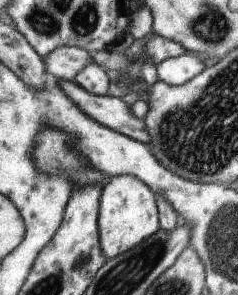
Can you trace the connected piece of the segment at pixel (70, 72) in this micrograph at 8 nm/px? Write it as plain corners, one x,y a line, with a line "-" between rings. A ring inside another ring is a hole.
58,47
51,50
43,59
48,76
54,80
73,78
89,63
95,64
90,53
78,47

